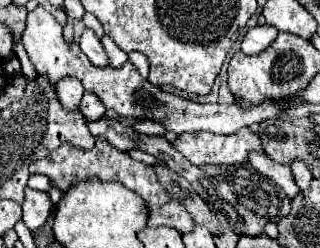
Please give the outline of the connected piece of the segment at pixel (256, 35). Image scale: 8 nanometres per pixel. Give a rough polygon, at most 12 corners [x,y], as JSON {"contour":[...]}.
{"contour":[[268,24],[246,32],[240,48],[260,54],[274,42],[278,30]]}

